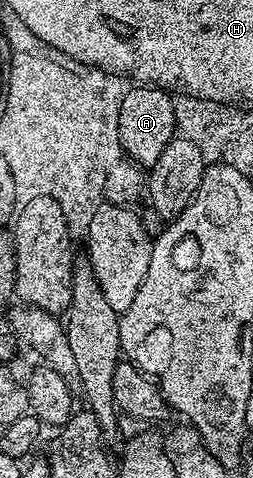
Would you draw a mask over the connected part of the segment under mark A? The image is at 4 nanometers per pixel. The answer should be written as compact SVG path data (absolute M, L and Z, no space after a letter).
M146 77L142 83L129 82L129 91L121 95L121 103L117 103L121 150L138 167L153 167L176 132L178 138L185 139L185 127L178 131L181 115L177 115L177 103L181 103L181 91L162 89L162 78L159 77L154 80L153 77Z

